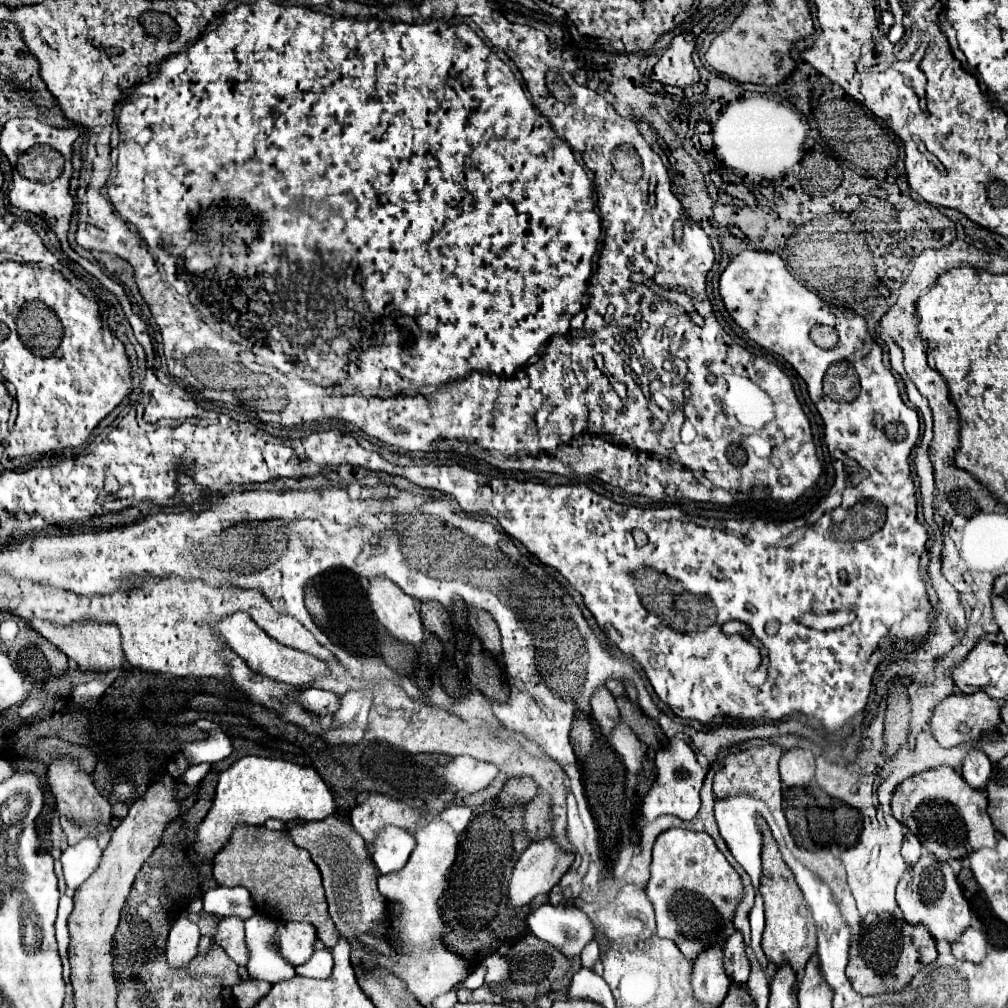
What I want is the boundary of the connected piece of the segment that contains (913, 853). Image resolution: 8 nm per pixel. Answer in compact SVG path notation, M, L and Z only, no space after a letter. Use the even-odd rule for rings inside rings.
M904 830L904 844L902 844L902 858L908 866L914 866L922 856L922 846L916 840L916 836L912 836L912 832Z

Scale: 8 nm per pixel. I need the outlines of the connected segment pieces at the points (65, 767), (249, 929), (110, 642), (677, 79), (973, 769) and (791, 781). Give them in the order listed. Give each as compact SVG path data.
M58 760L48 766L48 782L56 796L56 808L60 812L60 822L64 828L64 834L68 836L68 844L80 842L80 838L98 838L100 832L112 828L112 808L110 802L94 788L88 774L78 770L76 762Z
M252 916L244 922L246 944L250 948L248 972L256 980L266 980L276 984L280 980L294 976L294 966L290 966L276 948L272 948L272 936L276 932L276 922L266 916Z
M32 620L30 624L40 636L44 636L48 642L52 642L62 654L66 654L82 672L110 672L116 668L122 668L126 662L126 656L120 646L120 632L114 624L96 624L96 622L84 622L84 624L68 624L60 628L58 624L48 624L42 620Z
M682 34L674 36L652 70L652 78L670 86L690 86L700 80L700 74L692 62L694 40L686 40Z
M978 750L968 752L964 766L962 766L962 776L970 788L984 790L990 780L990 772L992 772L992 764L982 752Z
M788 750L780 760L780 780L788 788L808 788L814 778L814 756L810 750Z

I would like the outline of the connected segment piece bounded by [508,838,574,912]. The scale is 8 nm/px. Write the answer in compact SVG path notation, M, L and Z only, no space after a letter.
M550 838L530 844L522 852L522 856L518 858L518 862L512 870L512 880L508 884L508 908L512 912L518 912L522 906L530 904L538 894L548 894L560 882L560 878L568 872L572 862L574 862L574 854L562 852Z

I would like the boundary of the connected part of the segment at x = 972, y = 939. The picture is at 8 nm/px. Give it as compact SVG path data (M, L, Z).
M968 928L968 932L952 944L952 954L958 960L968 960L972 964L980 964L986 958L986 952L986 936L976 928Z

